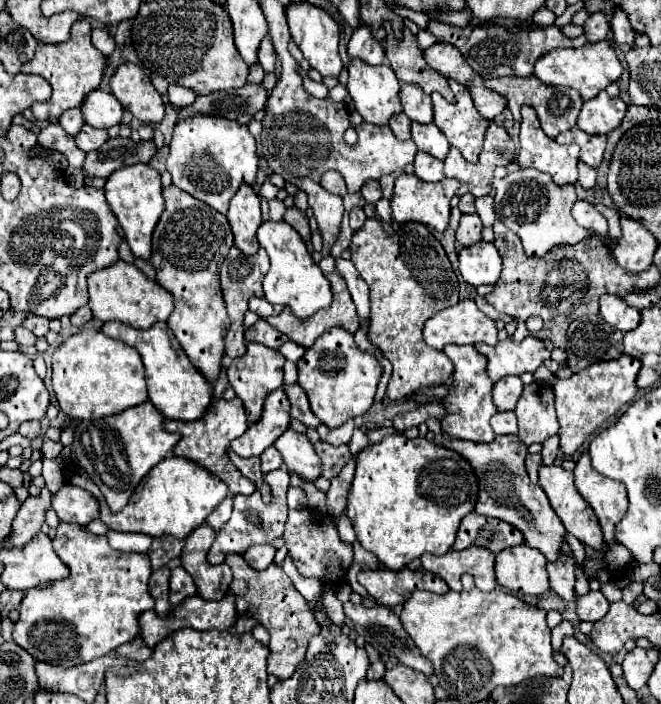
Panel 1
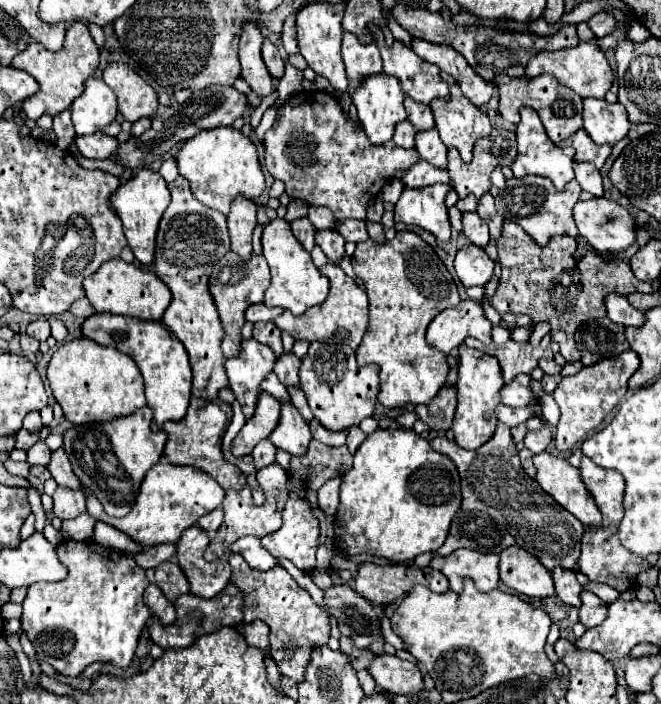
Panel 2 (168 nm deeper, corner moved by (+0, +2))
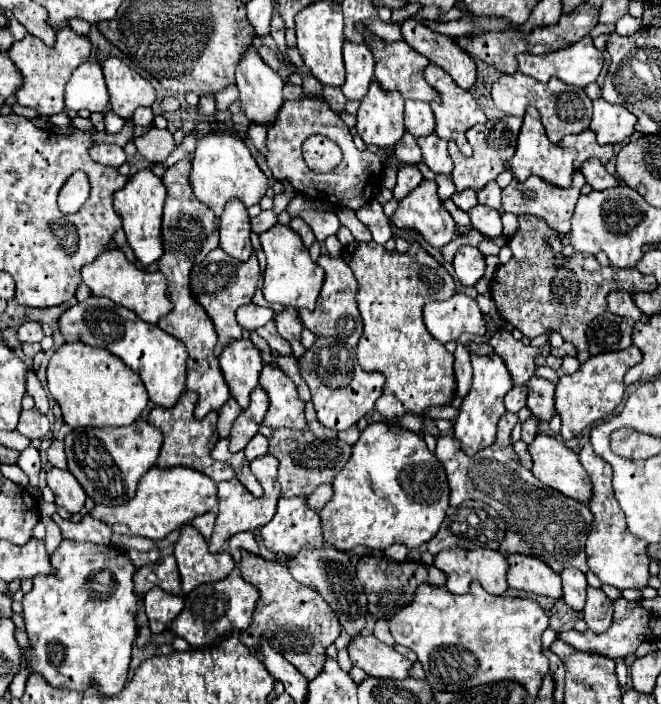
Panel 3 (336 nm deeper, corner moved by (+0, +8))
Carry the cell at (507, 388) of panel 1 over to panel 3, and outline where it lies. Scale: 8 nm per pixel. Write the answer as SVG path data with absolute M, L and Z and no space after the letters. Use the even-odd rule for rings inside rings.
M532 377L528 383L530 387L530 395L528 395L528 409L532 411L534 417L538 417L540 421L550 421L556 413L554 409L554 383L542 377Z

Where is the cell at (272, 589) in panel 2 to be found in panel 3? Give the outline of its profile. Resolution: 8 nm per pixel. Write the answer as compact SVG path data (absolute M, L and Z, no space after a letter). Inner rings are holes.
M242 553L238 569L242 571L244 581L260 589L260 599L254 611L254 619L250 627L240 633L240 641L250 649L258 649L260 637L266 637L268 645L272 645L276 653L280 653L308 681L312 681L320 673L320 669L324 669L326 647L332 645L342 631L336 613L332 613L330 605L320 597L320 593L308 589L306 585L300 585L280 563L266 561L254 553Z

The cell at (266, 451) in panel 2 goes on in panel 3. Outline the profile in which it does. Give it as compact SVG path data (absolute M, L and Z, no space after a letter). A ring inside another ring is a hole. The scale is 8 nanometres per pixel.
M260 433L254 435L250 439L250 443L246 445L246 449L244 449L244 455L246 455L248 461L252 461L252 459L256 459L260 455L266 455L266 453L268 453L268 439L264 435L260 435Z

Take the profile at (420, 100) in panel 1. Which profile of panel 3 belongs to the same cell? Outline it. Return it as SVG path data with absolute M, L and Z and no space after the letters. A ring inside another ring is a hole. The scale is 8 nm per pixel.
M406 101L404 125L406 131L412 133L414 137L426 137L434 133L434 113L430 105L422 101Z

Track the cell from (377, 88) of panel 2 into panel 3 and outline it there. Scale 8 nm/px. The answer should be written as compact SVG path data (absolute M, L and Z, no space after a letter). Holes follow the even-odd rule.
M374 81L362 99L356 115L356 131L366 145L392 149L404 135L404 99L400 93L386 93Z

